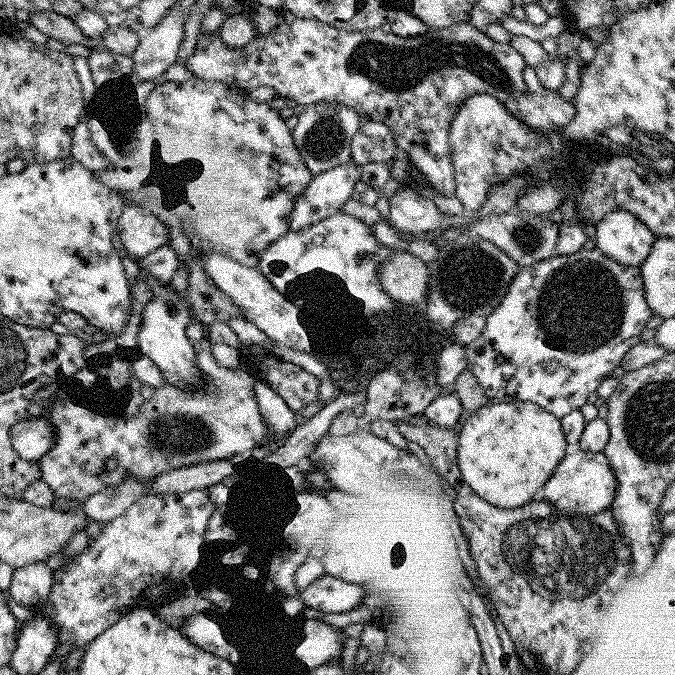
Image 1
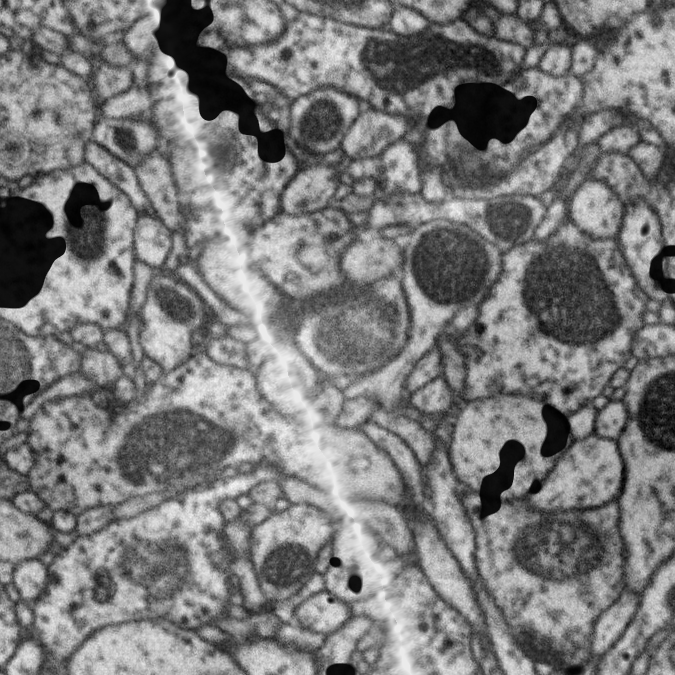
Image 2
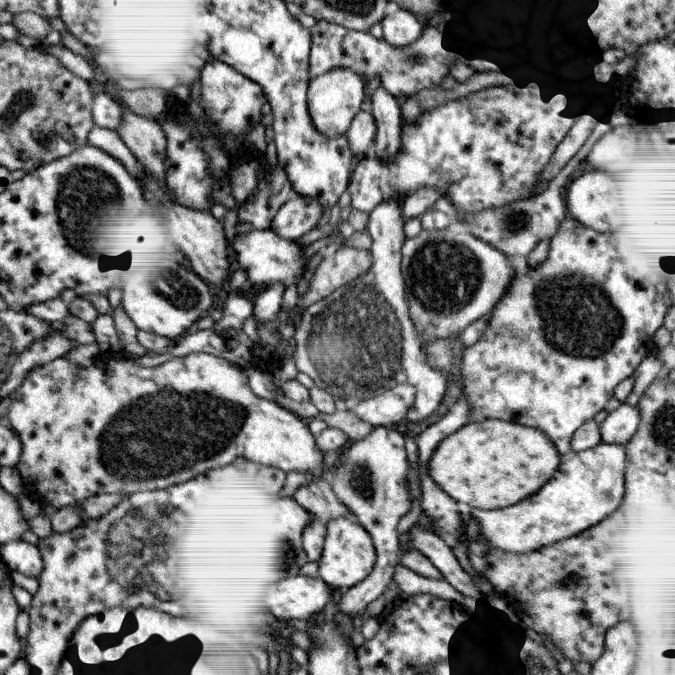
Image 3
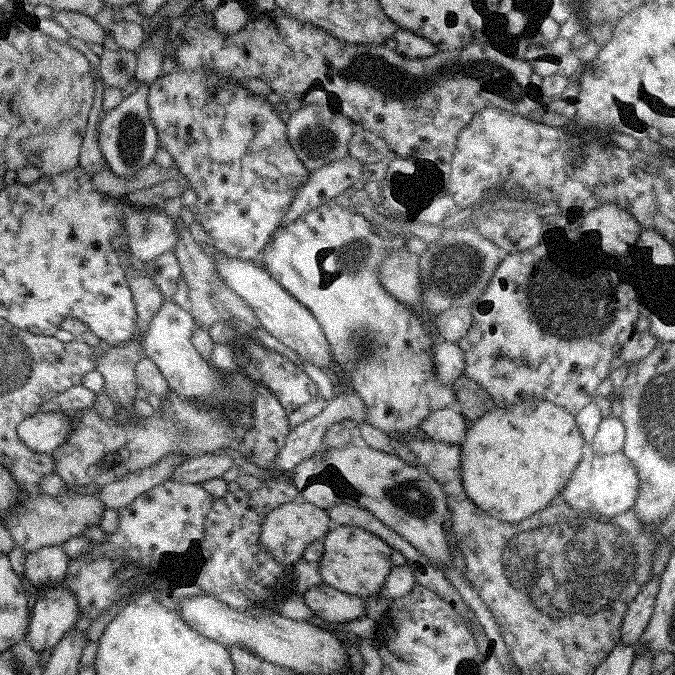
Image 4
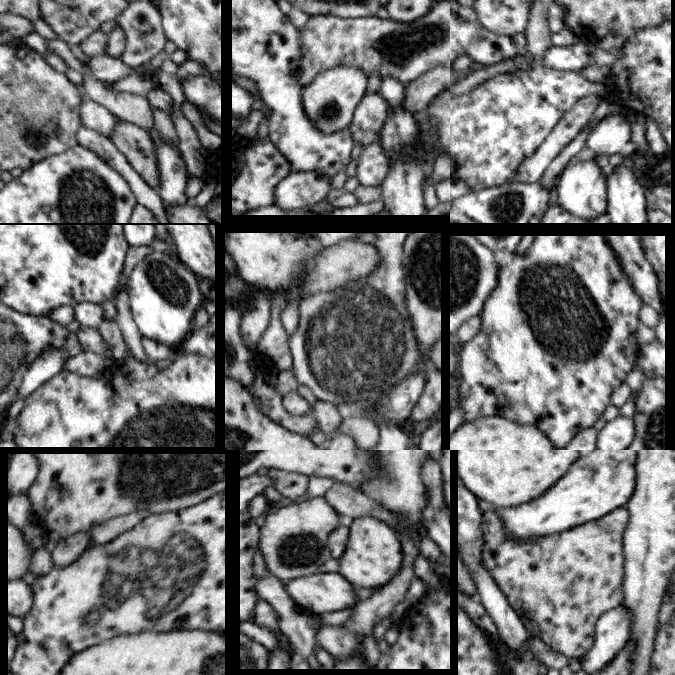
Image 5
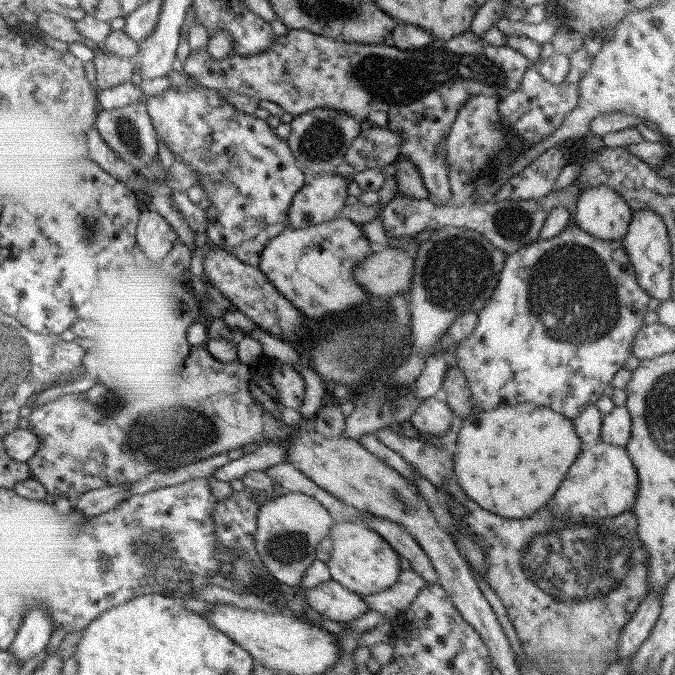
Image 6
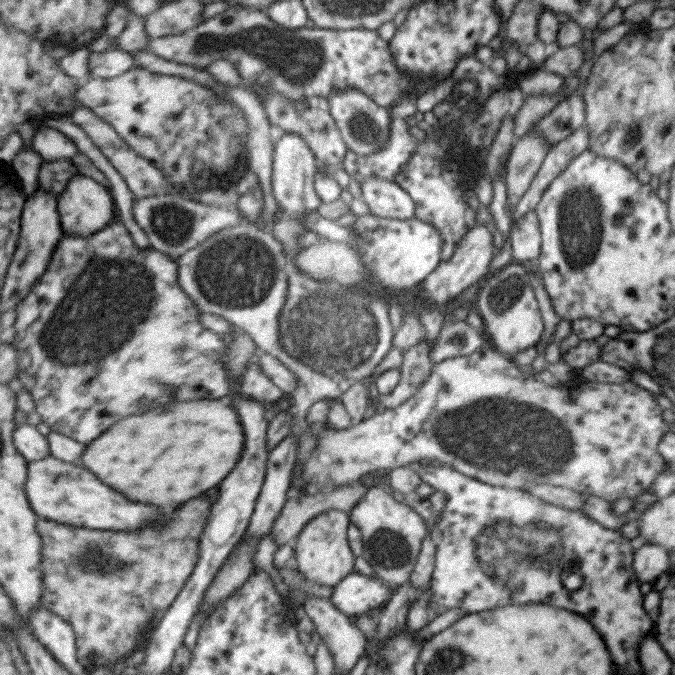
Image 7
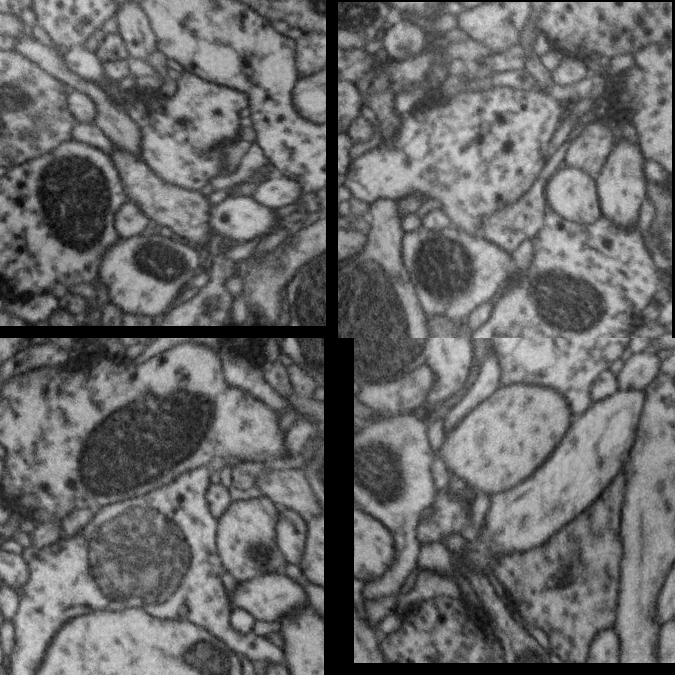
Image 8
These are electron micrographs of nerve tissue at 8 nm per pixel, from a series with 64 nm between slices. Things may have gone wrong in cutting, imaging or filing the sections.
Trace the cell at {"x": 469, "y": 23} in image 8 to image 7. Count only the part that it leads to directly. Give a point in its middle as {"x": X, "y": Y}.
{"x": 174, "y": 18}

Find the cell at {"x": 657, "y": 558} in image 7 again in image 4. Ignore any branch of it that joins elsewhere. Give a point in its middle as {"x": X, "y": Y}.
{"x": 46, "y": 569}

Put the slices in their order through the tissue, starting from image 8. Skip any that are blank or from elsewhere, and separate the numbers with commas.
8, 3, 5, 7, 2, 6, 1, 4

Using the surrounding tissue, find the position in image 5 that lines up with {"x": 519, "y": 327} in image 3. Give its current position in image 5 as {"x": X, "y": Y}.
{"x": 511, "y": 323}

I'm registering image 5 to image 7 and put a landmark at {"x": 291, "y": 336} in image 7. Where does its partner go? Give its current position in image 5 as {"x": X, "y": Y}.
{"x": 398, "y": 349}

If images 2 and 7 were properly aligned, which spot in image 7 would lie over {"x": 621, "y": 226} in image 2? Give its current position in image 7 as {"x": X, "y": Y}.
{"x": 56, "y": 227}

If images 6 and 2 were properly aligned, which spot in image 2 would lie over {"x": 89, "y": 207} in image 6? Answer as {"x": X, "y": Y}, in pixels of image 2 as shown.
{"x": 86, "y": 212}

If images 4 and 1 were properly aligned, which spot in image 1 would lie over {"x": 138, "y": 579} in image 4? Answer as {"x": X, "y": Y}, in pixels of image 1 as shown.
{"x": 130, "y": 596}

